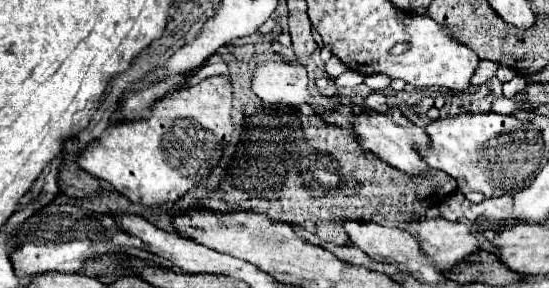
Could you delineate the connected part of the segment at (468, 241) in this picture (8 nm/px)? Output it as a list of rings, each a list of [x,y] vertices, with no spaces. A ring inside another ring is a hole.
[[[443,218],[413,222],[409,232],[417,238],[419,246],[433,262],[445,272],[447,268],[455,268],[463,256],[471,256],[471,252],[479,252],[479,242],[475,234],[463,222],[449,222]]]

